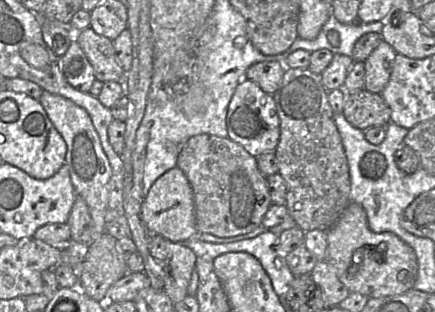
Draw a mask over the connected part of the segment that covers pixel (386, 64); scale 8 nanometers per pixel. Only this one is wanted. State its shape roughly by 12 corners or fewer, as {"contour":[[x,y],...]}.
{"contour":[[382,39],[364,61],[366,90],[381,94],[396,51]]}

